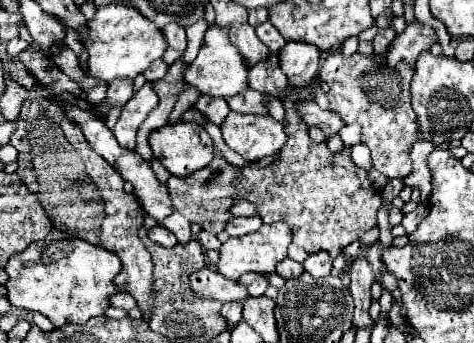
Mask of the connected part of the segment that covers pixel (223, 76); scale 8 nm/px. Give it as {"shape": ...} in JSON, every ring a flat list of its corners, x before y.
{"shape":[[210,26,206,30,206,36,196,60,186,70,186,82,198,88,200,94,206,94,212,98,230,98,230,96,242,94,248,88,248,74,250,74,250,68,242,58,242,54,232,44,232,40,228,38,228,28]]}

